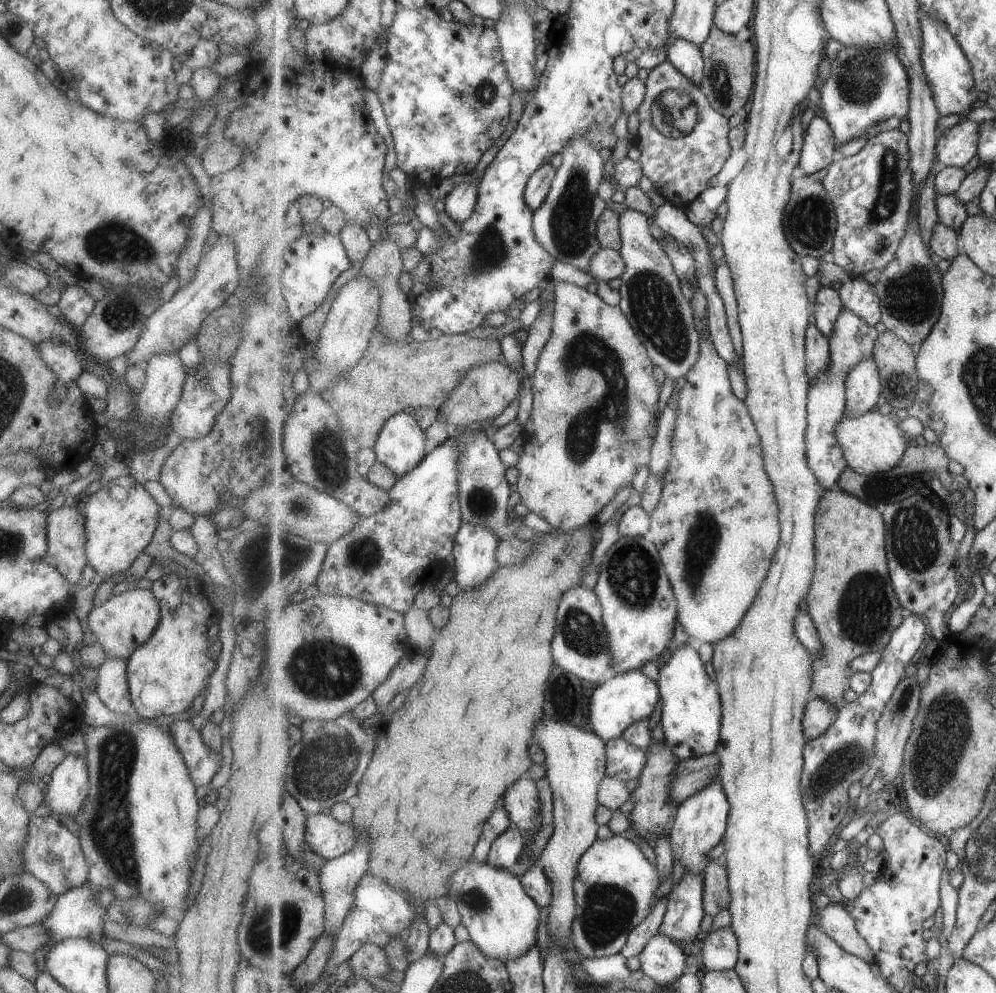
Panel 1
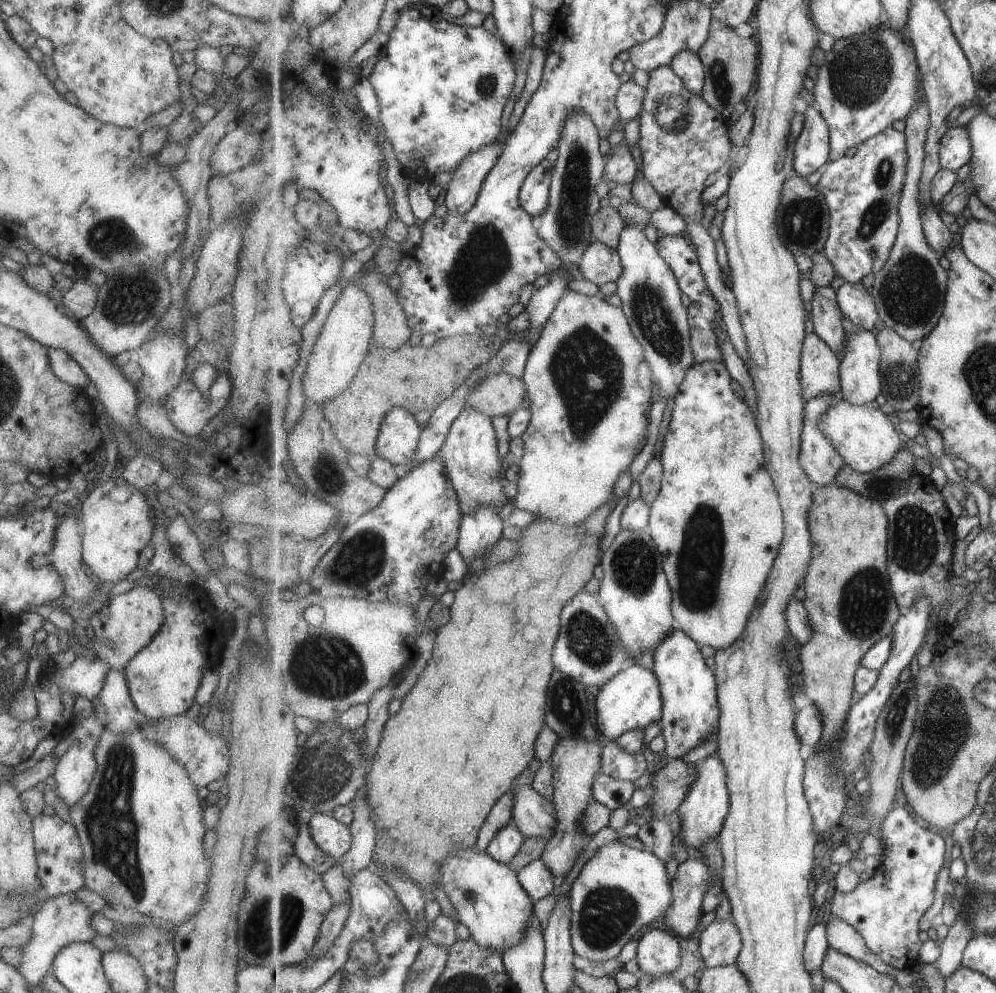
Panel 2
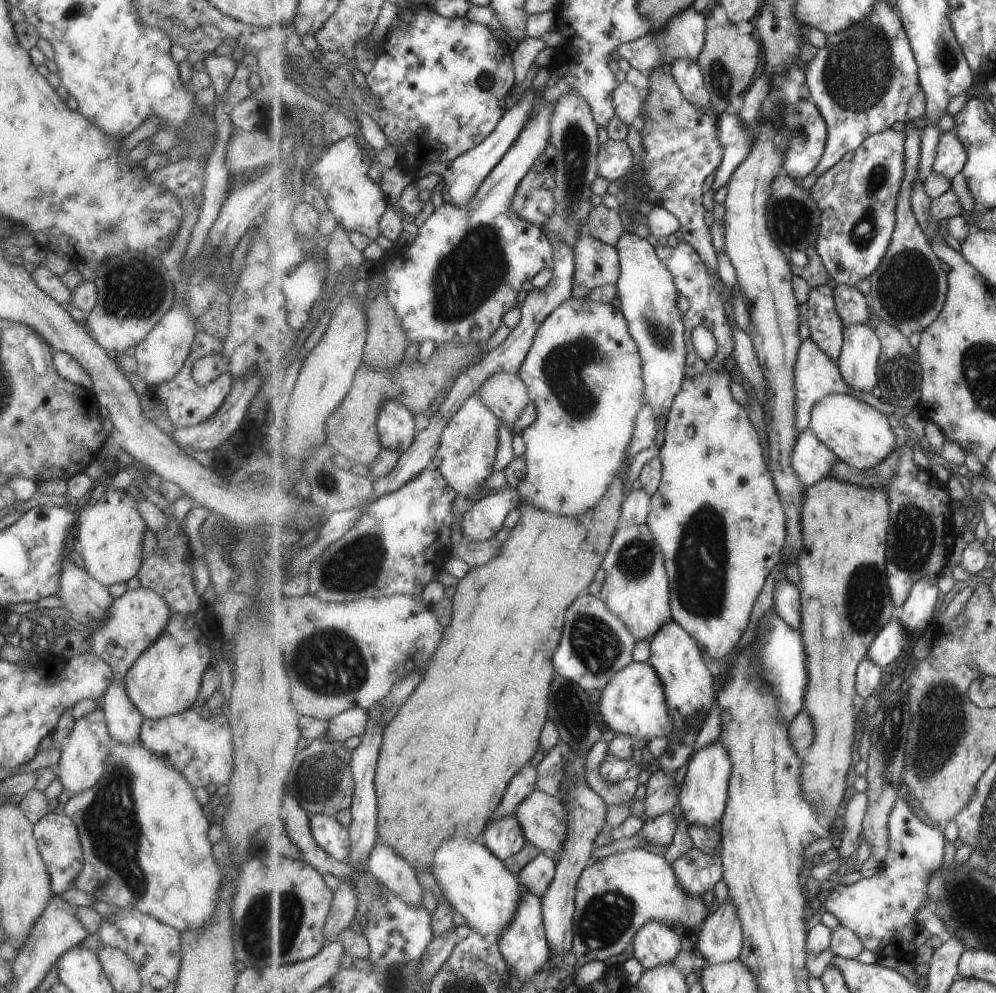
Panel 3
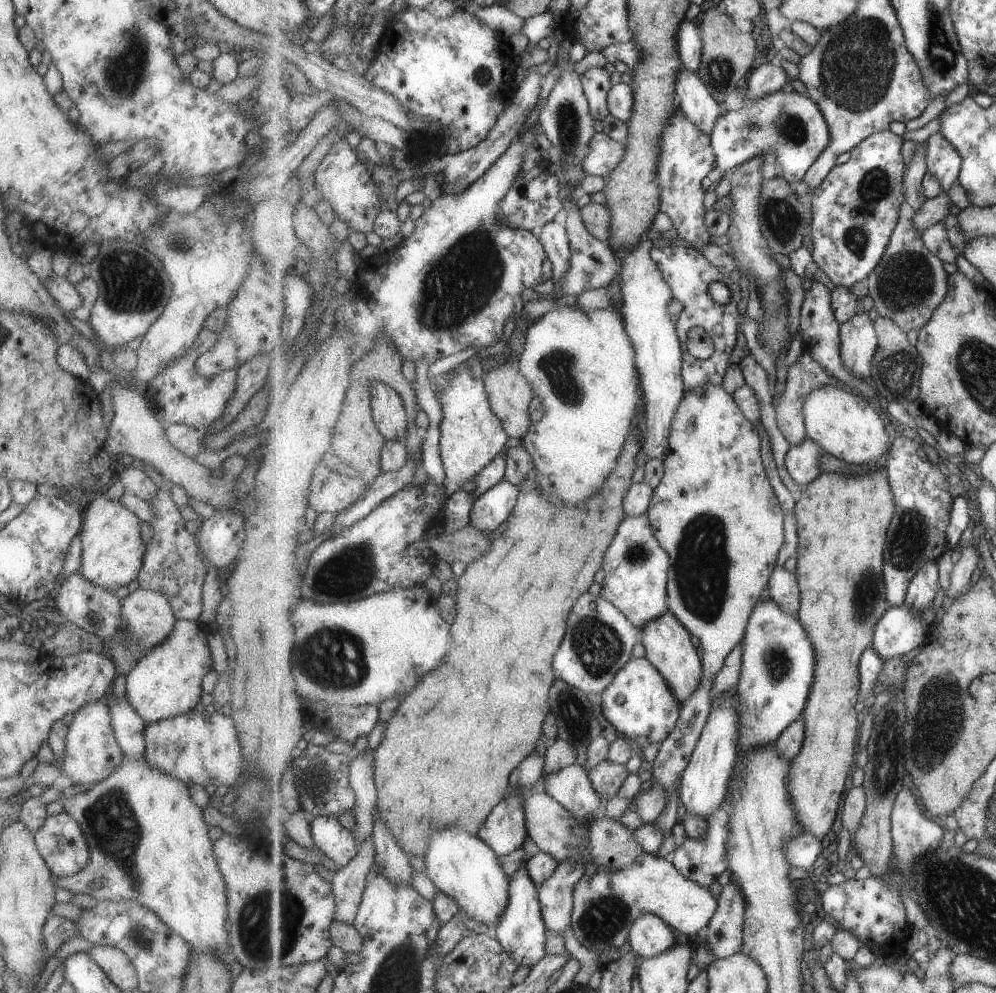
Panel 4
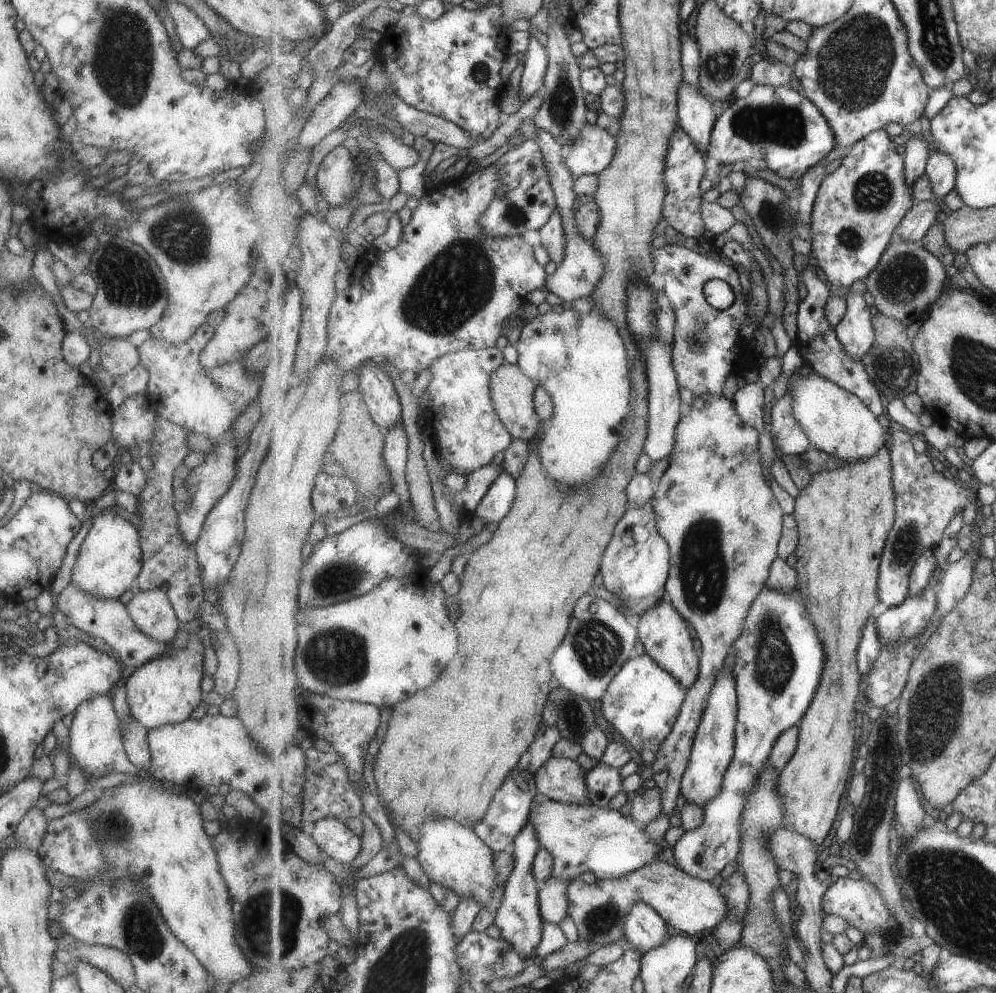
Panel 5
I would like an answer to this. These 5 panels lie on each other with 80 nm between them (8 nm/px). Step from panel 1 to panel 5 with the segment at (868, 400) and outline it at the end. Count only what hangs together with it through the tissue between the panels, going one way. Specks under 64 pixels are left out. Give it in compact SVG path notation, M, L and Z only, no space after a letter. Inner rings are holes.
M849 293L847 302L847 312L836 326L836 333L847 354L862 361L867 351L875 344L874 306L869 306L863 295L855 293Z

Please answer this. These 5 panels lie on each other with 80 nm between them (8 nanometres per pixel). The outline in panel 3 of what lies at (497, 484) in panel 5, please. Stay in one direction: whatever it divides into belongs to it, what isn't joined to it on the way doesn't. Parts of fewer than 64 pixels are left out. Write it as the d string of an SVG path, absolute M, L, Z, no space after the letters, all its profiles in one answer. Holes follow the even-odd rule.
M518 487L503 492L491 491L476 505L473 505L463 517L462 531L471 541L483 542L495 538L501 532L507 514L513 508L520 507Z

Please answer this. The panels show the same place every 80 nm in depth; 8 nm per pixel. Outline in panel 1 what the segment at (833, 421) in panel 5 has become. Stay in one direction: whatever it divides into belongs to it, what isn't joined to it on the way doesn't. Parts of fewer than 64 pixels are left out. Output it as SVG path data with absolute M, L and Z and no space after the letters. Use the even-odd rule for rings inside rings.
M869 411L855 418L844 415L838 424L836 435L848 460L848 466L863 477L884 470L893 470L902 461L910 441L893 418L878 411Z

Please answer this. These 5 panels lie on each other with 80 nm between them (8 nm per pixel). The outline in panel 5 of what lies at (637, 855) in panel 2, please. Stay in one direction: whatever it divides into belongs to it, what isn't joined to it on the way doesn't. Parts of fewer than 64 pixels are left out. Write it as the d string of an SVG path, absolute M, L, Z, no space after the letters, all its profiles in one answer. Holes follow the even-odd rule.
M661 858L619 878L577 878L569 885L568 899L569 915L578 926L580 938L595 949L610 945L613 941L623 940L626 917L639 900L655 908L675 932L686 936L699 932L710 934L722 918L728 915L728 904L720 887L692 877L676 864L669 864Z

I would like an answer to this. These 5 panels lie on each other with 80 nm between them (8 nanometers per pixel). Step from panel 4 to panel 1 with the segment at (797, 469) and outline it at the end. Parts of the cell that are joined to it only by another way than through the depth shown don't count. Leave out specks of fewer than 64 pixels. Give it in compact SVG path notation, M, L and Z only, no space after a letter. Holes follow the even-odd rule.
M844 306L838 314L835 330L830 338L830 363L810 382L806 434L807 458L824 489L833 488L838 484L848 467L848 460L836 435L838 424L846 414L847 379L856 364L874 354L874 346L879 335L877 328L867 322L867 319Z

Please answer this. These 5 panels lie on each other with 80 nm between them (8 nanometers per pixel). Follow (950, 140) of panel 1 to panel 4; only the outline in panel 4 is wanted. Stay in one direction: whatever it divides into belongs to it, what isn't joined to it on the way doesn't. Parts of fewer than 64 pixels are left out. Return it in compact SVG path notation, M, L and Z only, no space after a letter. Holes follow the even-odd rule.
M943 133L929 135L923 145L926 146L928 172L941 181L944 192L949 190L960 177L961 153Z

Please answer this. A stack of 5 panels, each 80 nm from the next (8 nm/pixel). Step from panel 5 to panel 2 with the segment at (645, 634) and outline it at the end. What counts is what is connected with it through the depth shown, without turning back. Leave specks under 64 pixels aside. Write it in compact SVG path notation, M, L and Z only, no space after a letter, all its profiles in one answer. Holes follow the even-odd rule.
M677 627L653 652L653 671L662 686L664 702L660 720L661 733L665 736L665 755L668 762L687 756L701 746L714 729L719 729L720 702L716 674L703 663L701 647L683 629Z

